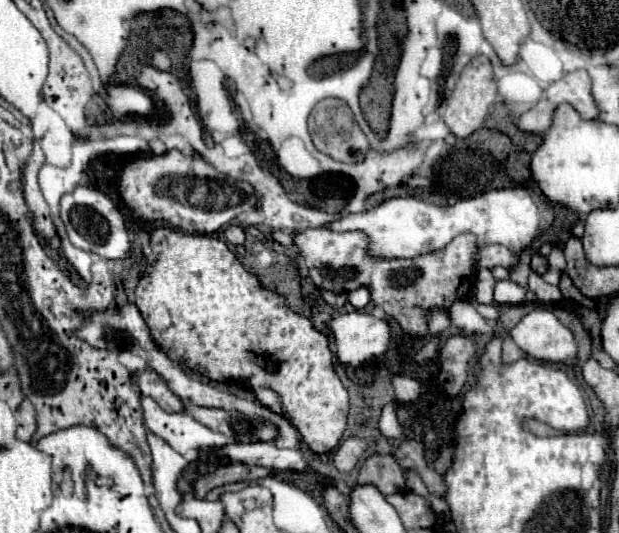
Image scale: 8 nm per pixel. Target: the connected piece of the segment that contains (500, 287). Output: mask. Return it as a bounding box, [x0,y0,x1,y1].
[495,279,523,305]

